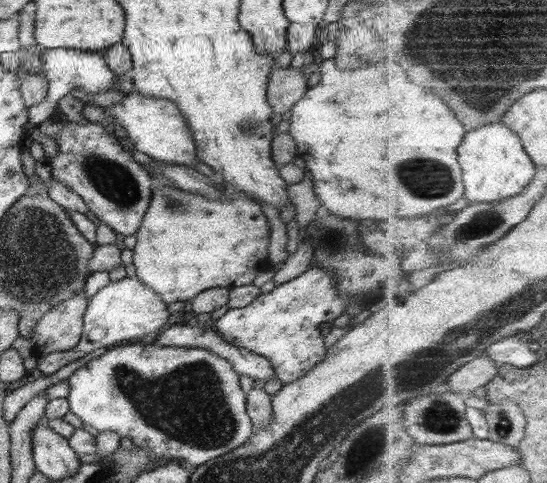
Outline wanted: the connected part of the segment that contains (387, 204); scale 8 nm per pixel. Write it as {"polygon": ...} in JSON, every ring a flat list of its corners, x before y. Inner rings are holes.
{"polygon":[[334,58,323,59,318,65,320,73,319,81,307,88,306,93,301,96,285,118,289,121,288,134,295,142,296,157,304,162,304,169,309,171,312,177,312,184,316,196,320,199,321,205,329,211,330,214,340,218,350,219,351,221,363,221,364,219,380,220,387,218,412,218,424,216,431,213,437,213,437,209,453,205,459,201,466,193,466,184,464,183,464,174,461,165,457,159,457,149,463,143,463,137,467,129,463,123,455,117,455,113,449,109,449,105,439,99,431,89,417,85,407,79,407,73,401,65,397,63,375,63,367,69,355,69,355,71,339,71,334,63]]}

